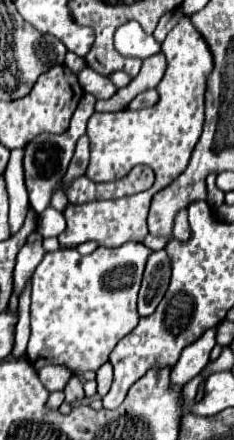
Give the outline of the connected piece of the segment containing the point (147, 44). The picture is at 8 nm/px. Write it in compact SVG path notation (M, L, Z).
M127 22L115 32L115 48L123 56L135 58L149 58L161 52L161 44L153 36L147 36L137 22Z

